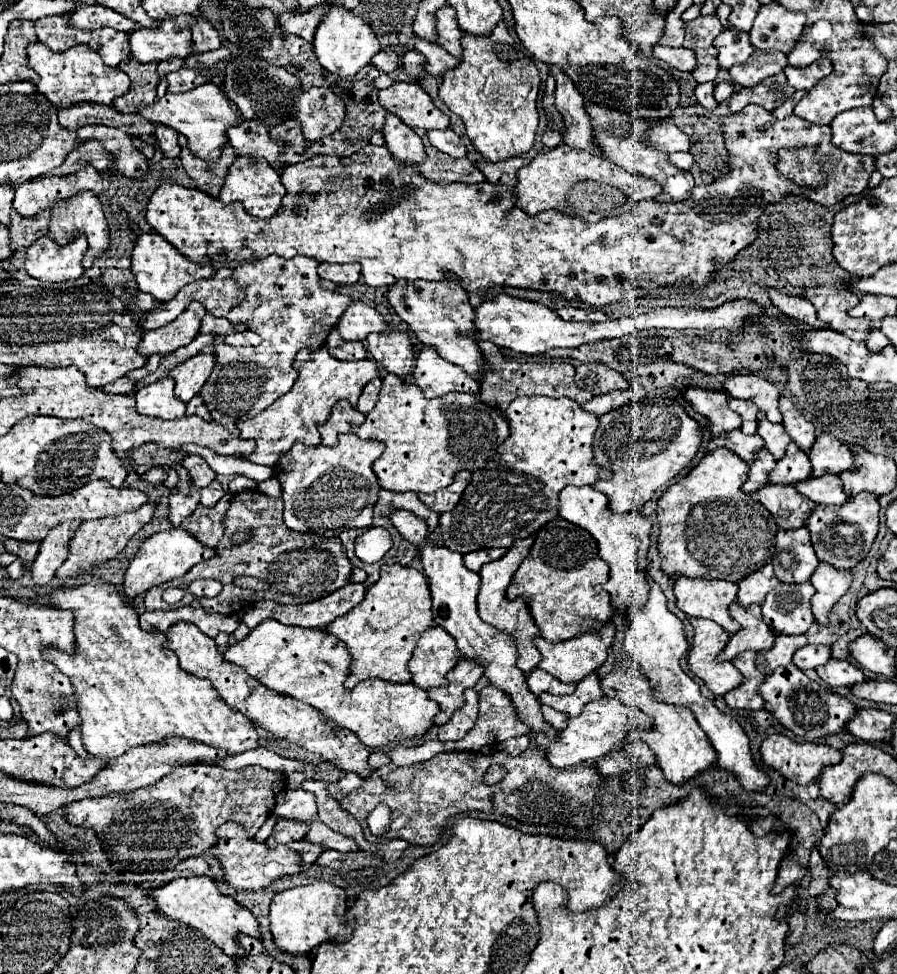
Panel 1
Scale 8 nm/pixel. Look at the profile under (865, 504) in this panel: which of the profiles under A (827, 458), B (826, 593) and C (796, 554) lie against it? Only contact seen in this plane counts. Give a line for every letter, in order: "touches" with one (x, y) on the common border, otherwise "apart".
A: apart
B: touches (835, 568)
C: touches (812, 544)

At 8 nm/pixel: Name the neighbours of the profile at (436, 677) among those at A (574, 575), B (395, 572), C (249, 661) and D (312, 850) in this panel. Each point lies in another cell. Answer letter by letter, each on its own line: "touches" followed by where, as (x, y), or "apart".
A: apart
B: touches (414, 650)
C: touches (417, 686)
D: apart

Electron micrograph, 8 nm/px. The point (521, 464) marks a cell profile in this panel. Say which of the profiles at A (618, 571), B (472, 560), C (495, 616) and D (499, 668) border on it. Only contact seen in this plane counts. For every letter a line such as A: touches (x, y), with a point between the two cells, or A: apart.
A: touches (562, 489)
B: touches (485, 547)
C: touches (520, 538)
D: touches (450, 549)

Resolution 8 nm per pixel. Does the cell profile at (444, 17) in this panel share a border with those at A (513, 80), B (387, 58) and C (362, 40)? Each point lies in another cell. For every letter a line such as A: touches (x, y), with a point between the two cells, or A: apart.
A: touches (460, 44)
B: apart
C: apart

